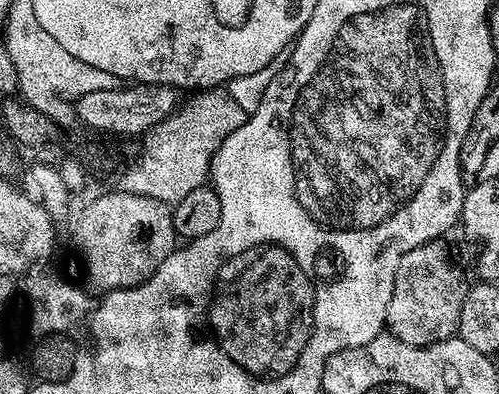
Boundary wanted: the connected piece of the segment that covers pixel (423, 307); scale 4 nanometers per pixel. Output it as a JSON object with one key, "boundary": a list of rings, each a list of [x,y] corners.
{"boundary":[[[444,237],[430,240],[433,250],[425,250],[429,258],[421,258],[421,246],[411,248],[399,260],[399,268],[395,272],[395,288],[393,299],[389,305],[390,315],[417,314],[416,345],[430,346],[445,342],[458,333],[460,314],[471,287],[470,280],[465,279],[465,270],[457,263],[451,247],[445,243]]]}

